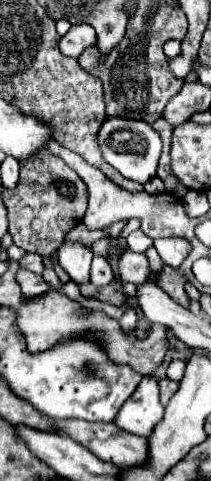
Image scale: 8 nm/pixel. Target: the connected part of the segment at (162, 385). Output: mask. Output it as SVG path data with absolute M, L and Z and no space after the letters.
M159 379L159 391L161 391L161 405L165 407L167 405L167 401L171 399L171 395L175 393L179 389L179 383L175 383L175 381L171 381L171 379Z

